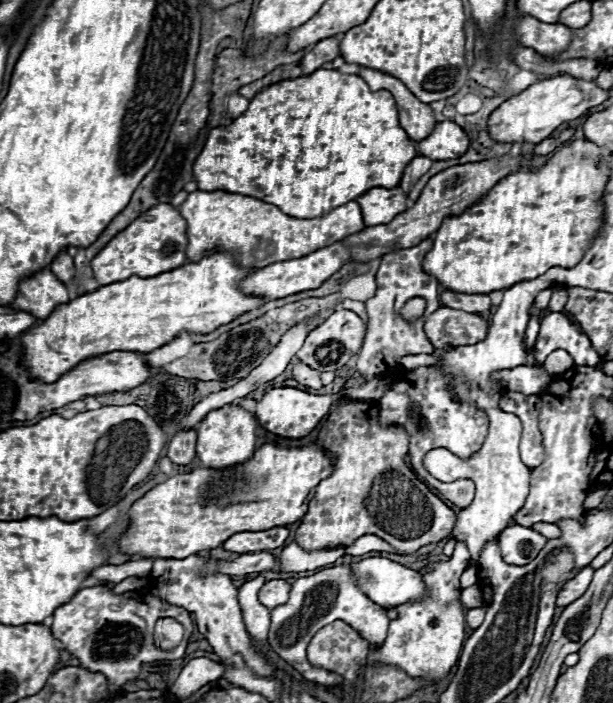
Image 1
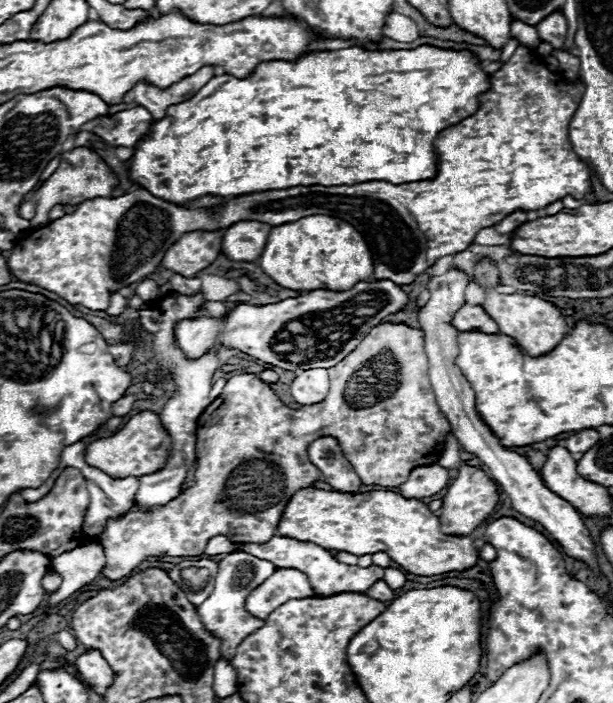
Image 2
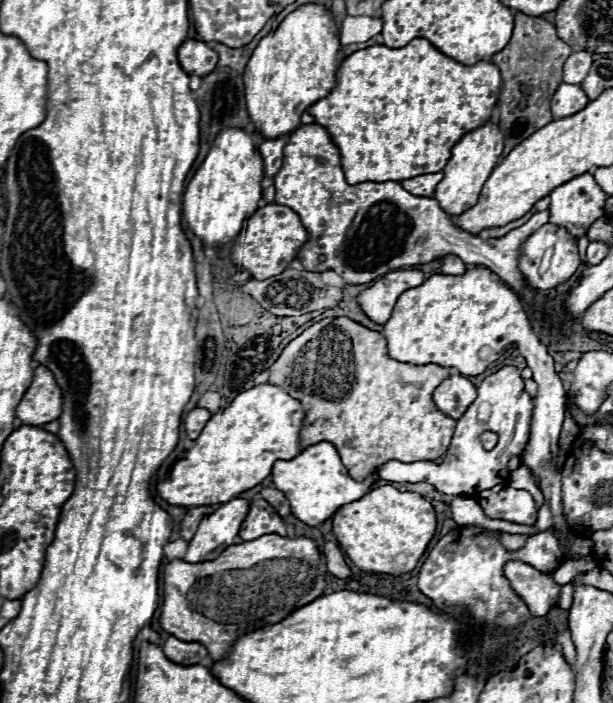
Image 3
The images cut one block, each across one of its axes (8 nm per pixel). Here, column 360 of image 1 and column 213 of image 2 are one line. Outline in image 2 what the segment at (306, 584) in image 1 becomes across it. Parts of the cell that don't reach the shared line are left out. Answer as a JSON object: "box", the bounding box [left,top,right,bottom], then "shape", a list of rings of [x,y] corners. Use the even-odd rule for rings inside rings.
{"box":[196,552,276,660],"shape":[[[232,552],[224,560],[218,562],[218,576],[216,576],[214,592],[196,610],[198,610],[200,620],[204,622],[206,630],[216,634],[216,638],[222,640],[220,654],[226,660],[232,660],[234,654],[236,654],[236,646],[248,634],[252,634],[254,630],[258,630],[264,624],[264,620],[260,620],[260,618],[256,618],[256,616],[252,616],[244,610],[244,602],[246,602],[246,596],[256,586],[260,586],[266,578],[270,578],[274,572],[276,572],[276,566],[272,562],[256,558],[256,556],[246,554],[246,552]]]}

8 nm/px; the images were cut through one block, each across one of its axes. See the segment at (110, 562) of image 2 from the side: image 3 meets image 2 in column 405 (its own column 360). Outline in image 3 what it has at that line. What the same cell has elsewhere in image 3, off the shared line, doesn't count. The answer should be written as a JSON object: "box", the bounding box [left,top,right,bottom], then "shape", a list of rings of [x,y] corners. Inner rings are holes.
{"box":[268,318,456,480],"shape":[[[324,318],[300,336],[296,336],[280,354],[280,358],[270,368],[268,384],[282,386],[292,398],[298,398],[304,406],[304,420],[300,428],[300,448],[330,442],[342,456],[342,464],[348,468],[354,480],[366,480],[376,474],[382,462],[400,460],[400,462],[418,462],[418,460],[436,460],[446,454],[450,438],[454,434],[456,420],[446,418],[433,402],[434,388],[450,376],[448,368],[438,364],[406,364],[388,356],[386,338],[368,330],[366,326],[346,318]]]}

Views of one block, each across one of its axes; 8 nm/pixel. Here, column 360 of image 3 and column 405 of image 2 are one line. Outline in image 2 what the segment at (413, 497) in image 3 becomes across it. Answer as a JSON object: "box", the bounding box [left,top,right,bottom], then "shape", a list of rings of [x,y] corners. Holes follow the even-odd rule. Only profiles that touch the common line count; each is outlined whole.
{"box":[278,488,478,576],"shape":[[[304,488],[296,492],[284,508],[278,534],[356,556],[386,552],[406,572],[416,576],[434,576],[452,570],[462,572],[472,568],[478,560],[478,550],[470,536],[442,534],[440,518],[428,504],[418,498],[404,498],[390,490],[350,494]]]}

